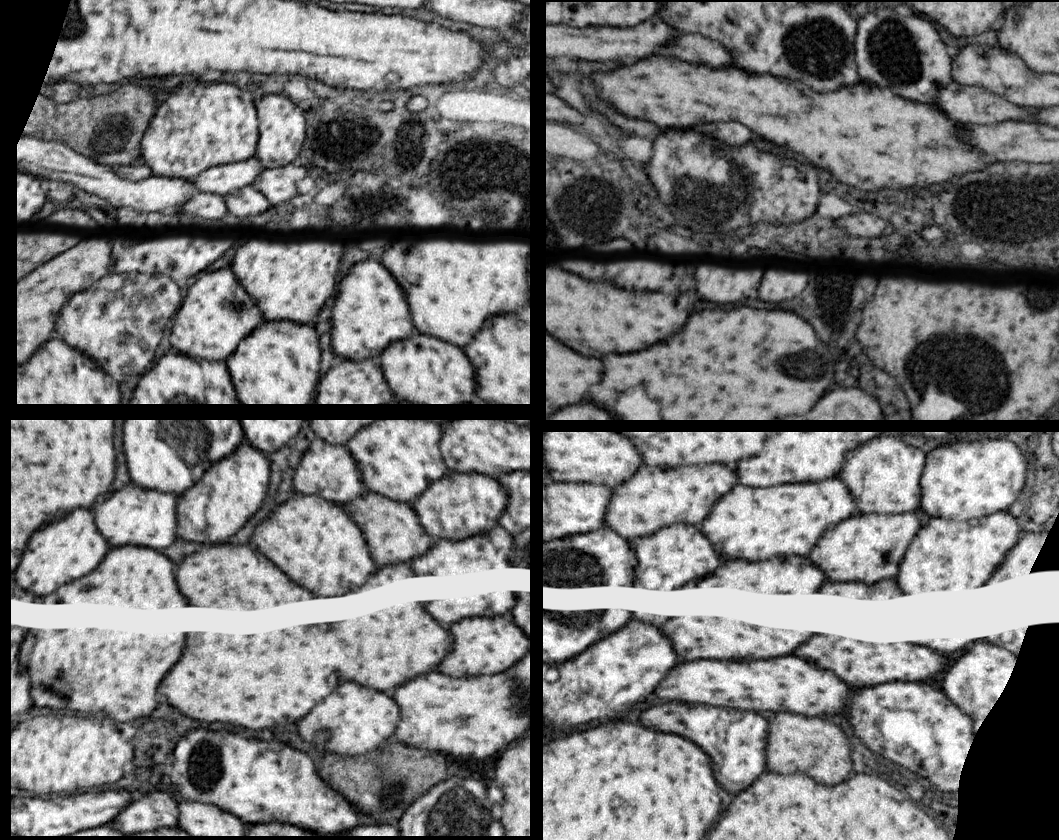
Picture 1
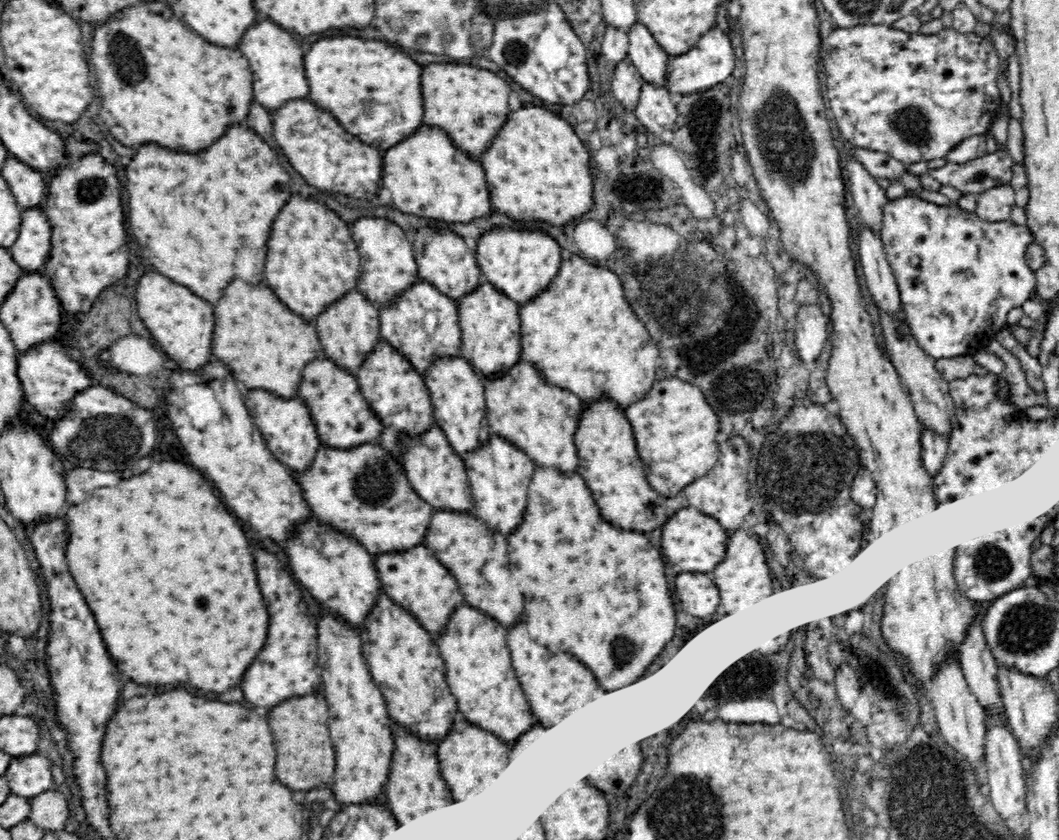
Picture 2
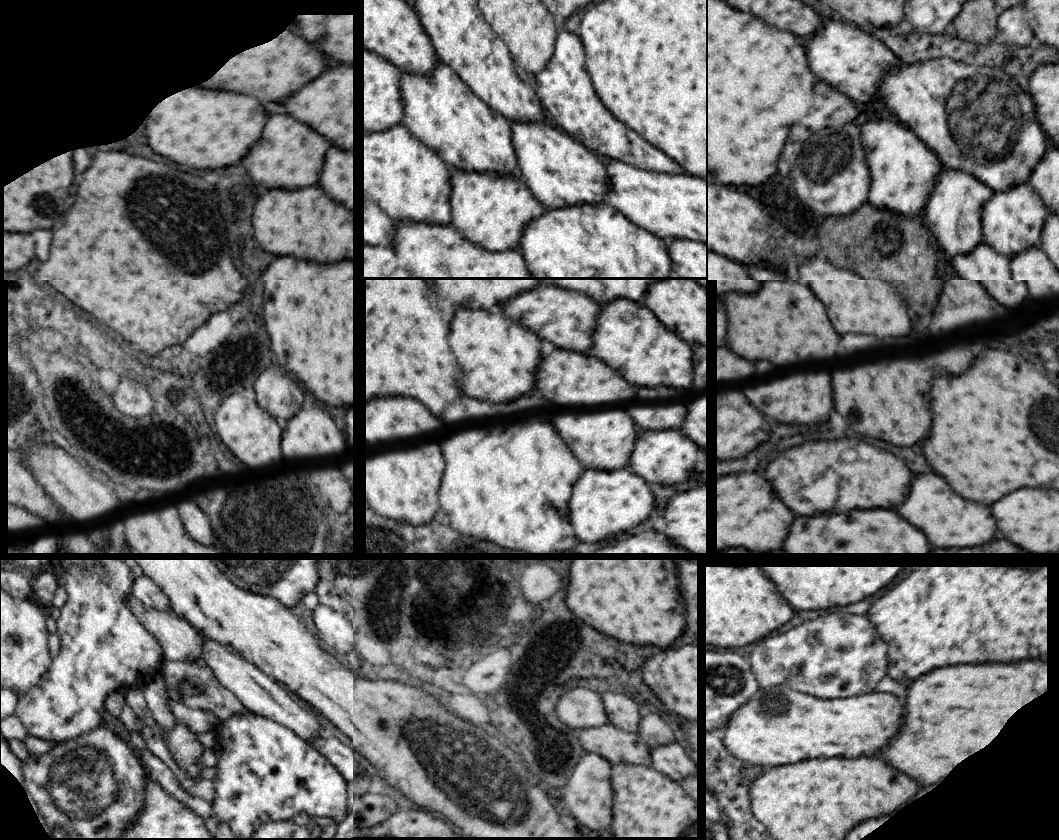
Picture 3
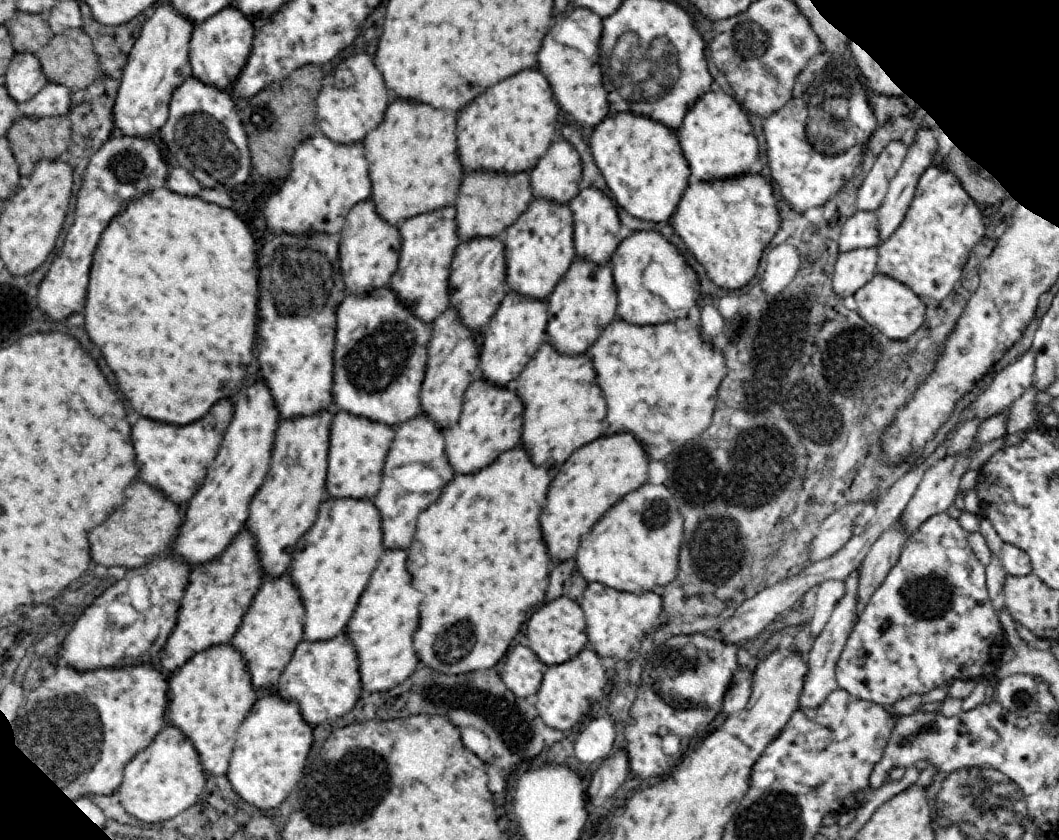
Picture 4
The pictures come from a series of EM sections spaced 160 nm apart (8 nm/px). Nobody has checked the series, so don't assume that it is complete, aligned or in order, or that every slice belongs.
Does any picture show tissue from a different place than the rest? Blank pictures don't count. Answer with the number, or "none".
none

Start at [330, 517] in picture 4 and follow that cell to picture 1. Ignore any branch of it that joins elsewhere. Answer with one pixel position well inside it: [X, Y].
[749, 523]

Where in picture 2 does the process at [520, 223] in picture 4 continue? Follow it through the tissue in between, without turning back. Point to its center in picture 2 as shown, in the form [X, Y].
[424, 325]

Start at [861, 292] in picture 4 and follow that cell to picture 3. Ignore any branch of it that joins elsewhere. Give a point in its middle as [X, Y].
[588, 794]

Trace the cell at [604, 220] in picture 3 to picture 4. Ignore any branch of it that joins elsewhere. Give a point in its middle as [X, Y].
[379, 355]

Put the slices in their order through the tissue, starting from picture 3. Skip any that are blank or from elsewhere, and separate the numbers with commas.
3, 2, 1, 4

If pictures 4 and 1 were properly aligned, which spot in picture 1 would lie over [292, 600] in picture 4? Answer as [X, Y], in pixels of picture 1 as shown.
[810, 537]

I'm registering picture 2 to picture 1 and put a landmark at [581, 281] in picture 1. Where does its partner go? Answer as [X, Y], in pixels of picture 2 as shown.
[632, 412]

